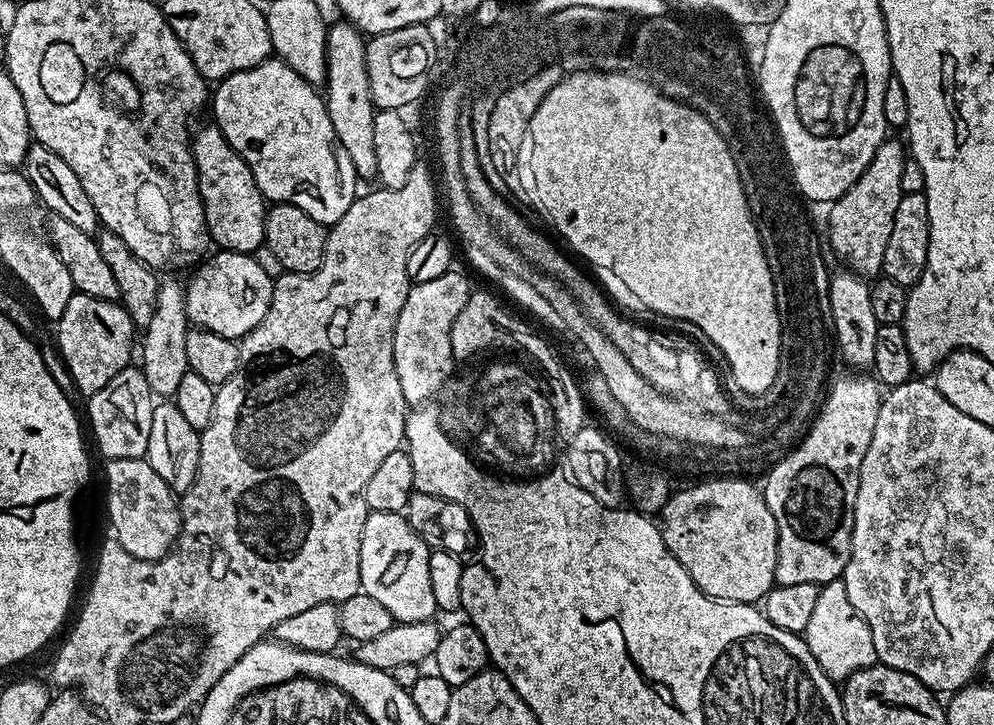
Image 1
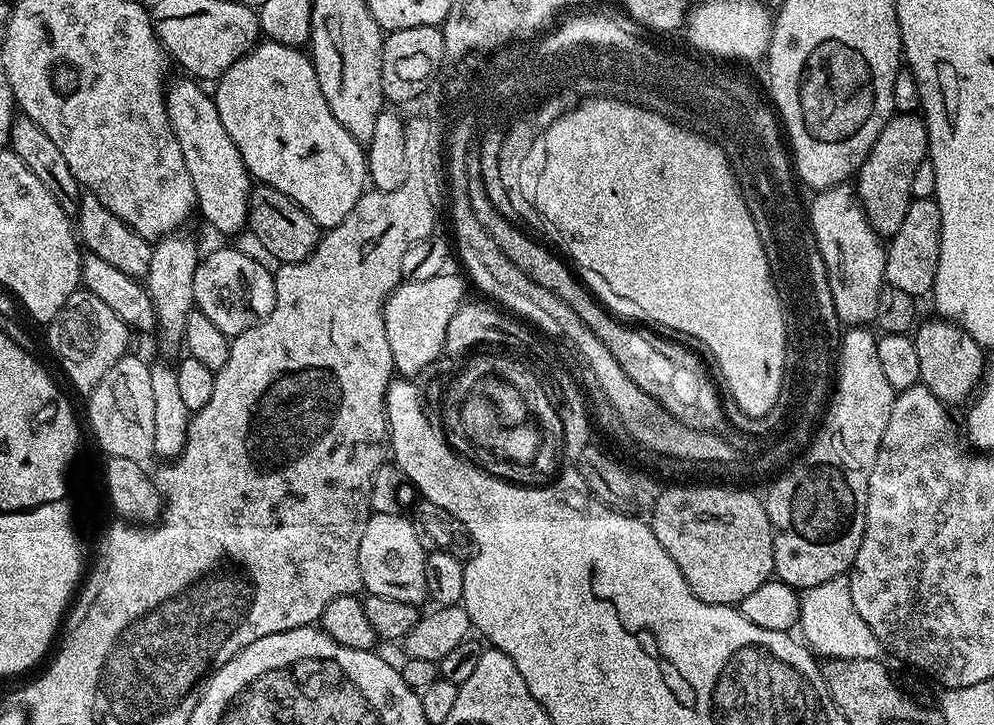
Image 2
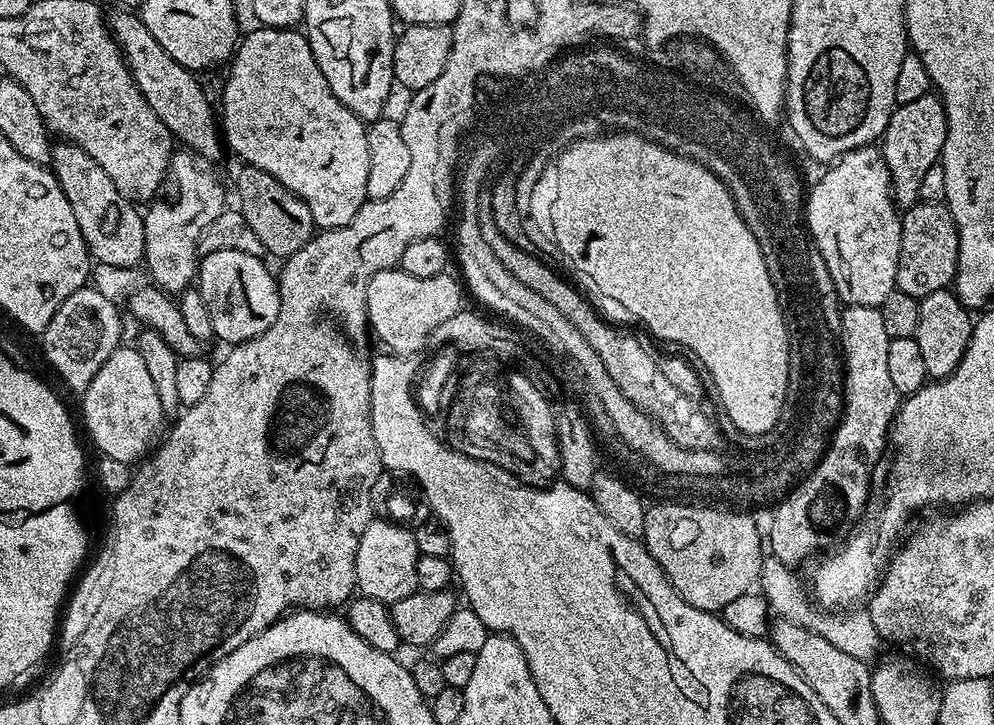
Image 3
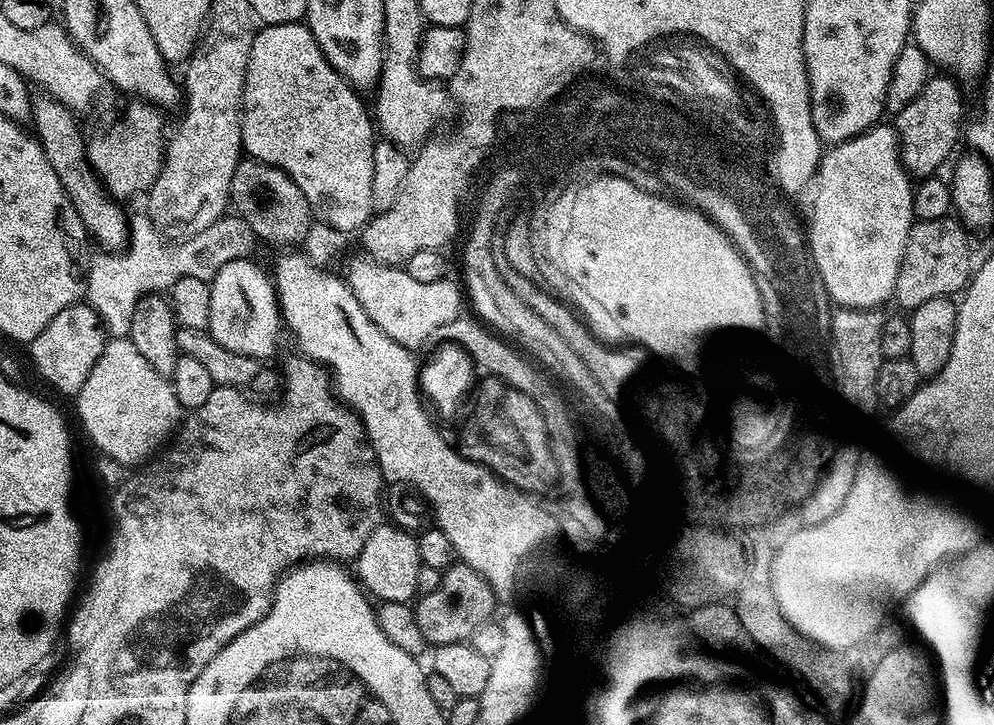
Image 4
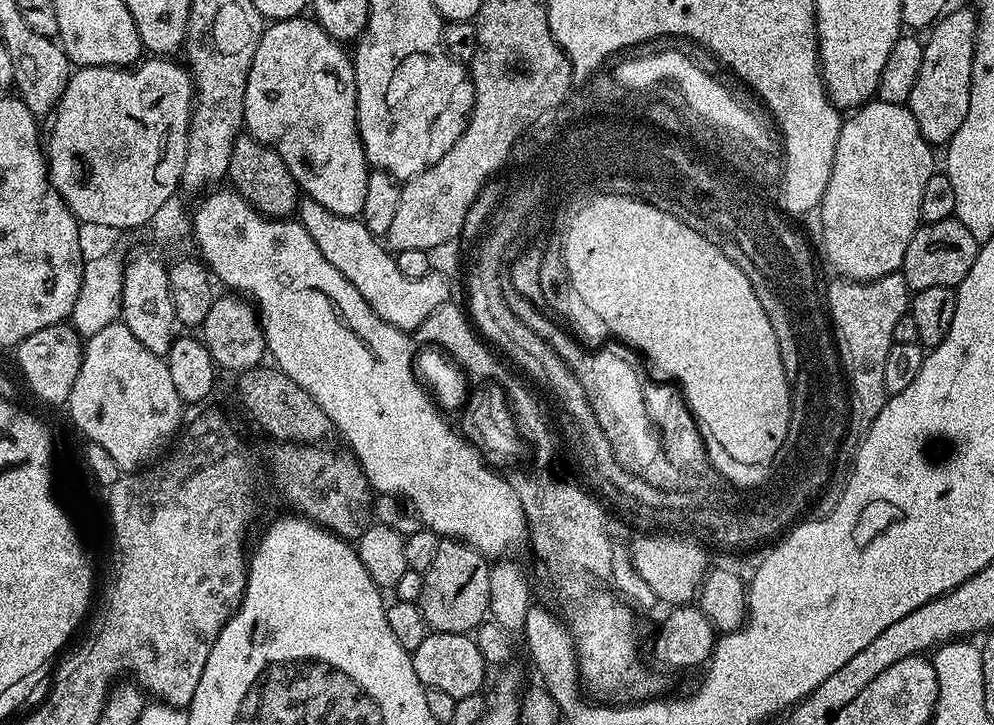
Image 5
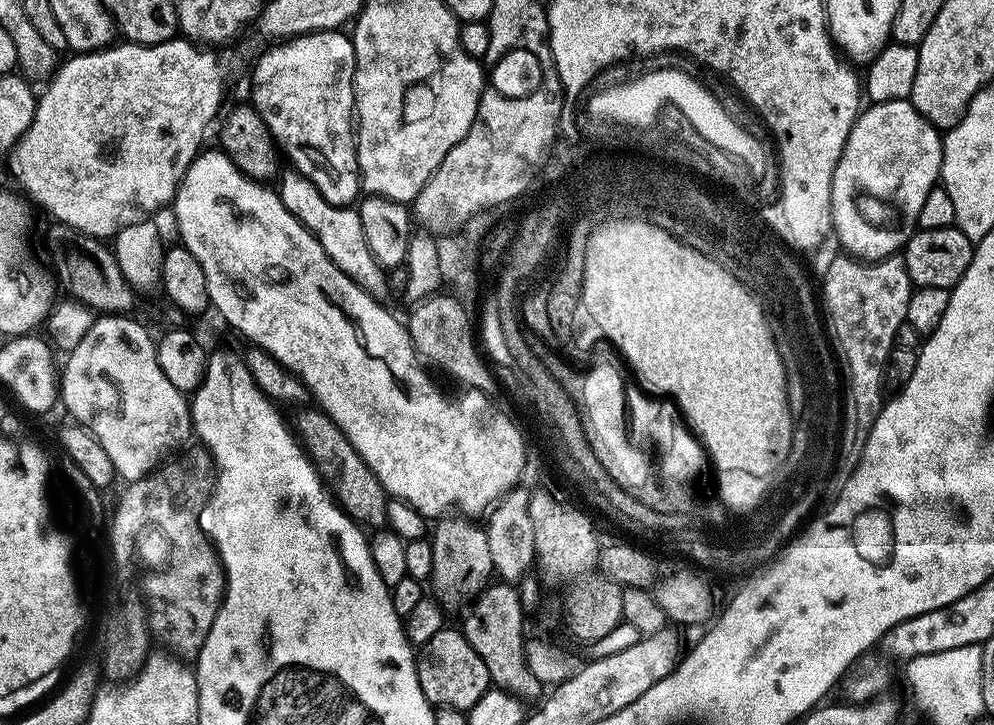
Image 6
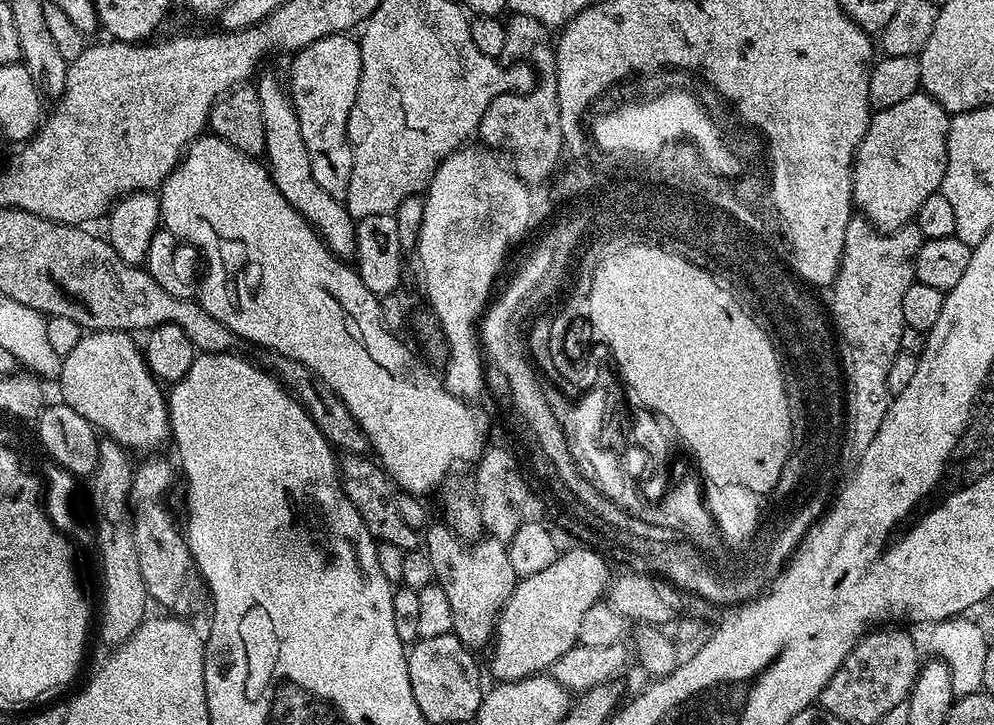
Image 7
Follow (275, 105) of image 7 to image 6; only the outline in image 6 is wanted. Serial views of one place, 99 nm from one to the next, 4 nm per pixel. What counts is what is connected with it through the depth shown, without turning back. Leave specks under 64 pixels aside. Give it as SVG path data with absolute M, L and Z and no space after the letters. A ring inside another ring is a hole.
M293 168L285 169L279 175L278 191L286 210L315 234L327 257L373 297L385 299L384 296L390 292L390 280L387 271L377 262L366 244L359 211L350 206L326 202L322 194L318 193L317 187Z

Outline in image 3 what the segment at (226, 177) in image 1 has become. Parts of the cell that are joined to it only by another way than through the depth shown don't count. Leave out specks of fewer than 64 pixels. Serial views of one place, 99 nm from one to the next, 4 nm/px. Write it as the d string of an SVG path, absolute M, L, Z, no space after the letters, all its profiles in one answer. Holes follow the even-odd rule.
M119 11L113 16L111 13L110 16L112 34L120 46L124 62L128 66L128 73L138 86L142 98L146 98L150 110L158 114L160 121L172 131L173 137L179 143L180 140L184 143L181 145L185 149L195 149L197 147L195 144L199 140L212 140L218 136L218 116L214 111L214 104L208 101L203 86L196 81L199 79L178 62L174 62L174 58L170 58L170 54L166 54L162 46L158 46L154 34L146 30L146 26L135 11Z

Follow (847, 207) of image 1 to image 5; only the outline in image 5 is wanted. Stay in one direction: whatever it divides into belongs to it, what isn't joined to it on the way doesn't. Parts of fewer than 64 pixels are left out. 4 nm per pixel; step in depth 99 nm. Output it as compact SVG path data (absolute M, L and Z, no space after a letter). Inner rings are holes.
M960 8L957 12L951 12L941 16L932 25L932 37L923 41L922 70L918 70L918 79L914 82L914 90L910 90L906 105L914 114L914 122L918 122L918 130L933 146L947 145L949 138L958 134L958 126L962 126L970 105L977 13L972 8Z

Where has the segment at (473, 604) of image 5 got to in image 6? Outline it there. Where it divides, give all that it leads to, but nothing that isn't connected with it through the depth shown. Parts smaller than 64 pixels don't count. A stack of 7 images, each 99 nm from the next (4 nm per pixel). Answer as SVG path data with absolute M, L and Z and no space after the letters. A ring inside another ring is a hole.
M445 514L435 521L430 539L434 550L431 591L445 609L463 609L488 587L494 576L487 531L463 514Z

